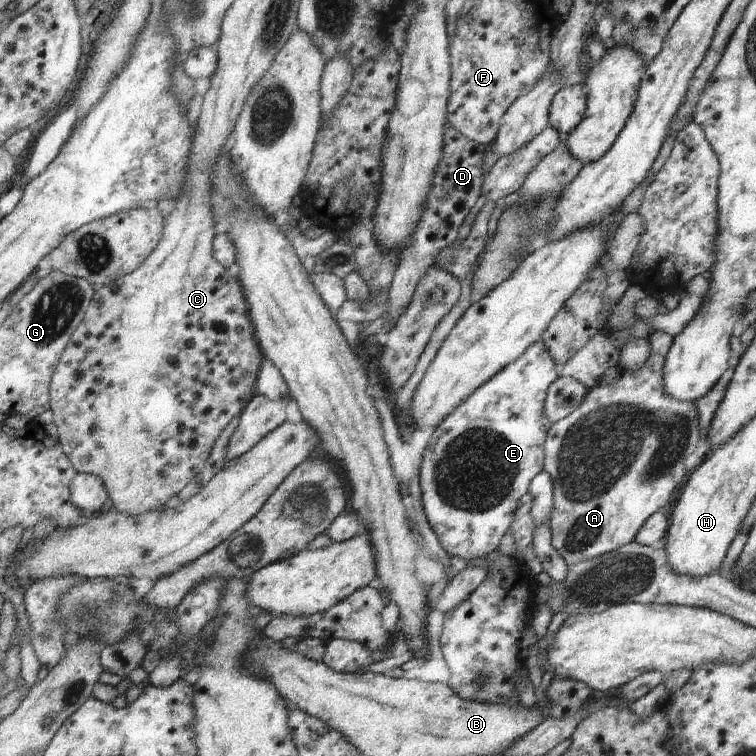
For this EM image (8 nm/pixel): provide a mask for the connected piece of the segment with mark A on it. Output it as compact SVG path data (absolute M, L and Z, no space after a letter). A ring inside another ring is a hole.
M654 331L649 334L647 342L649 342L650 348L649 356L637 370L622 368L617 364L618 377L609 384L595 384L593 388L588 390L581 406L573 414L566 416L559 422L554 422L551 430L548 432L548 440L545 444L545 471L551 473L555 483L555 508L553 508L553 515L550 521L552 543L555 550L563 556L568 566L597 558L597 556L617 550L620 546L633 541L636 538L637 531L647 522L649 516L652 516L653 512L657 512L659 508L663 508L669 502L671 492L675 490L675 486L685 474L684 460L700 444L697 409L693 401L679 402L678 399L669 398L661 384L663 363L665 362L665 355L671 346L672 337L666 332Z

